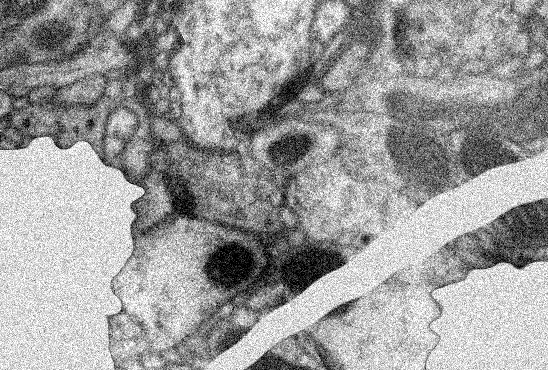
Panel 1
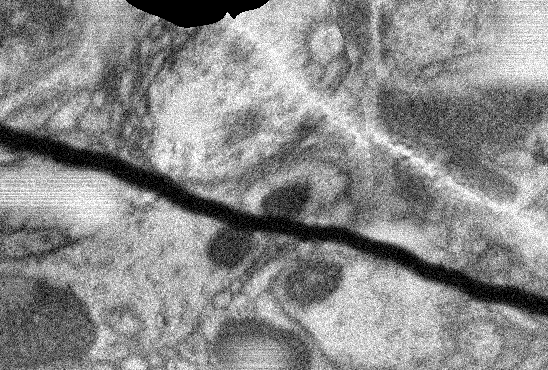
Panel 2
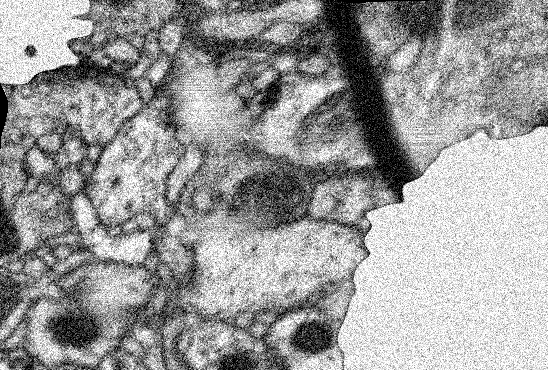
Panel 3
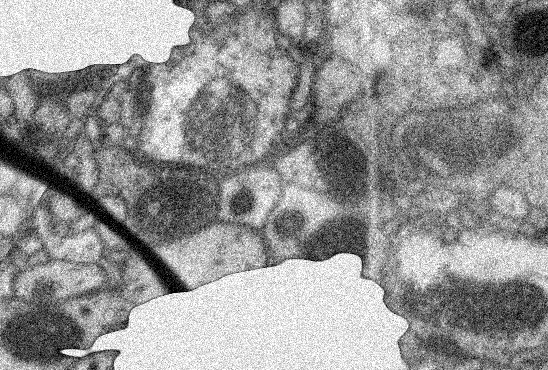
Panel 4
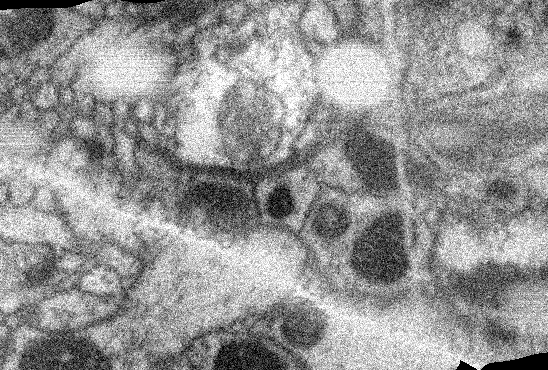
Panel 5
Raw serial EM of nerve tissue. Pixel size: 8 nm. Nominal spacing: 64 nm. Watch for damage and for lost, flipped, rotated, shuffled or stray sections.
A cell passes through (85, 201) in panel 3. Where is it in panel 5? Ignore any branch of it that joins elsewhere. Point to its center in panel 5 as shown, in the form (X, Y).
(102, 280)

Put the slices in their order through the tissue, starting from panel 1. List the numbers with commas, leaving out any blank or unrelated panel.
1, 2, 5, 4, 3

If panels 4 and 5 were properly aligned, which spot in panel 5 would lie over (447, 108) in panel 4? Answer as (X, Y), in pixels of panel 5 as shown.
(472, 95)

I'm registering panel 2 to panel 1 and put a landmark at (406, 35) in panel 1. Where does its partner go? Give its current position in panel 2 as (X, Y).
(389, 38)

